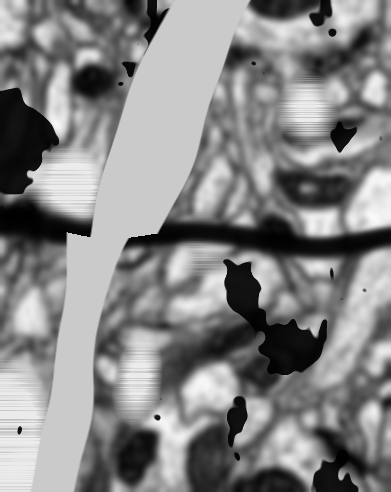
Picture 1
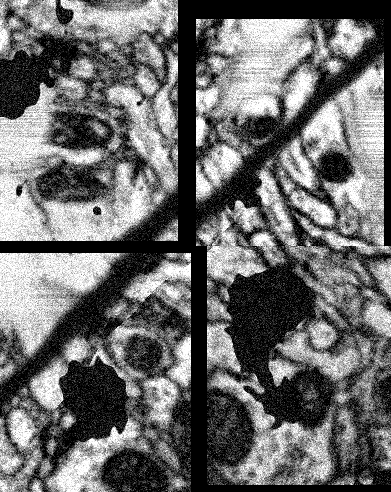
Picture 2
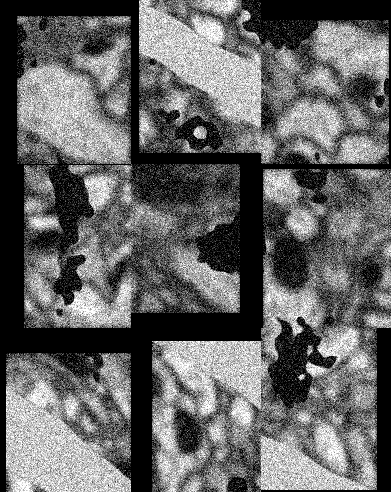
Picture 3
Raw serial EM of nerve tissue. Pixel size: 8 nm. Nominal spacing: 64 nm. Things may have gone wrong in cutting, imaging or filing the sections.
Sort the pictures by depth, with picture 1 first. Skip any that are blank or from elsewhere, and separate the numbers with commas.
1, 2, 3

